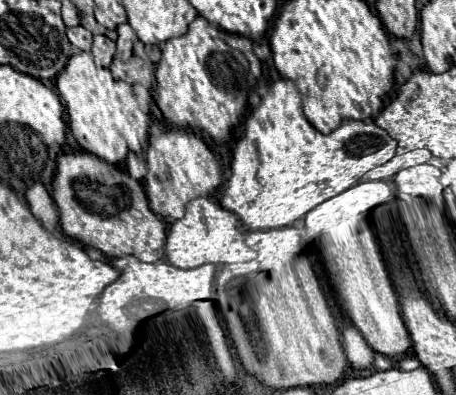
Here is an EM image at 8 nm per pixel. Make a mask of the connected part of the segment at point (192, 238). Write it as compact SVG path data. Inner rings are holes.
M207 197L189 201L185 217L169 226L165 255L167 261L179 269L195 269L205 263L213 265L241 263L241 261L253 261L257 257L257 253L245 245L245 235L237 229L237 217Z

